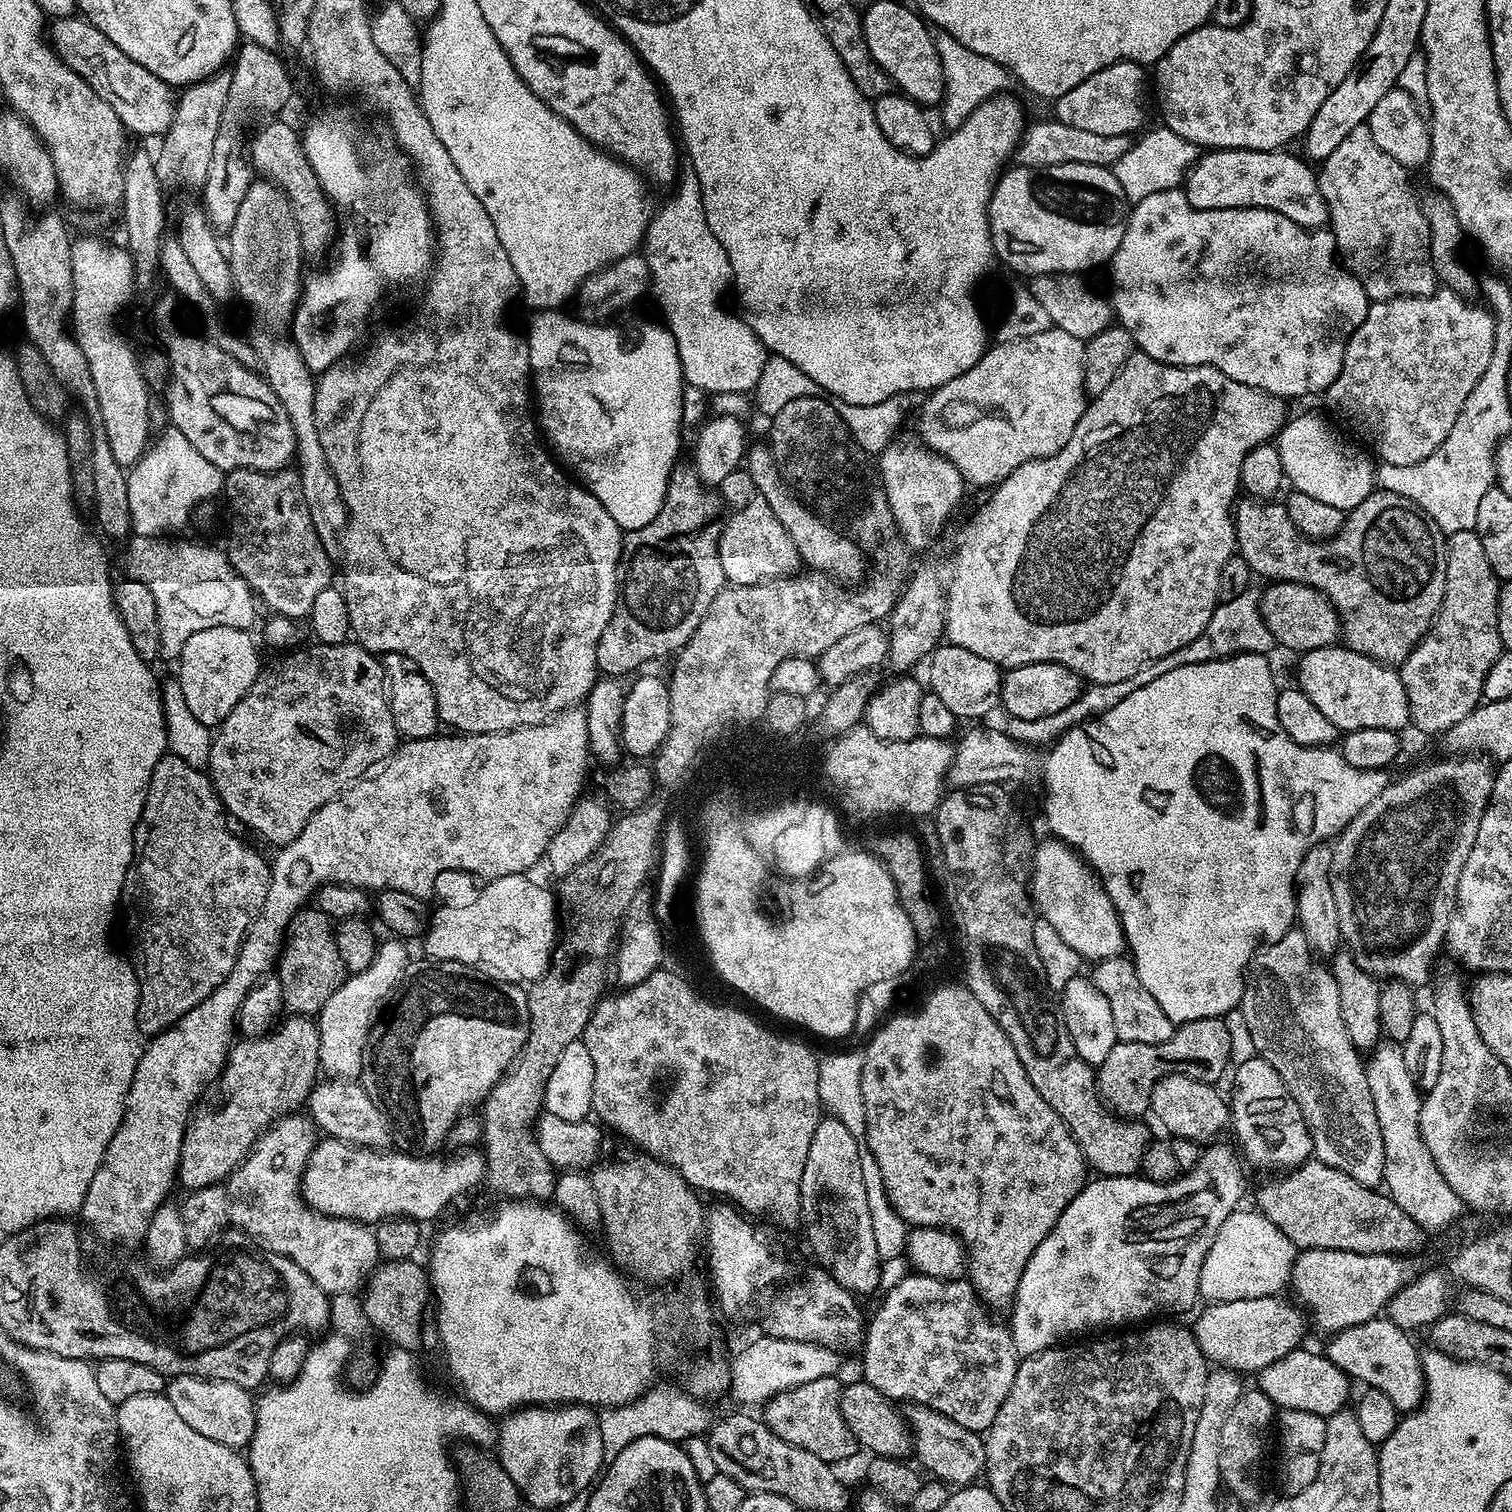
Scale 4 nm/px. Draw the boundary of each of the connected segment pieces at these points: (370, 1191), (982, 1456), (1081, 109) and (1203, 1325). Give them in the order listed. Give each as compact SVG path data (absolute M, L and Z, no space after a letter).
M324 1138L317 1143L310 1154L308 1165L304 1168L304 1176L300 1179L300 1195L315 1212L327 1216L355 1218L369 1226L375 1226L393 1216L404 1216L408 1220L425 1222L424 1220L432 1220L440 1215L455 1196L478 1187L485 1179L483 1151L468 1147L448 1155L452 1156L444 1157L444 1154L413 1156L399 1150L362 1148L359 1144L347 1144L345 1140Z
M908 1404L906 1419L908 1421L908 1429L912 1432L915 1459L920 1459L921 1465L919 1464L919 1467L925 1473L928 1471L927 1475L929 1477L943 1480L949 1486L972 1486L979 1481L976 1480L979 1476L981 1479L985 1475L986 1450L984 1449L984 1436L981 1433L966 1430L966 1426L958 1426L958 1422L946 1418L946 1414L938 1414L938 1410L930 1410L921 1404Z
M1119 60L1116 64L1098 70L1098 74L1090 74L1090 78L1078 82L1074 90L1066 90L1066 94L1062 94L1060 99L1055 101L1055 119L1070 126L1078 126L1078 130L1090 130L1093 134L1132 136L1139 133L1145 127L1143 124L1148 116L1148 104L1150 108L1150 76L1144 72L1147 72L1145 65L1136 64L1133 60Z
M1279 1295L1263 1296L1262 1298L1242 1298L1234 1302L1212 1302L1204 1306L1208 1308L1201 1310L1200 1317L1197 1318L1196 1324L1194 1323L1196 1341L1202 1354L1213 1365L1229 1368L1232 1372L1259 1374L1266 1366L1270 1366L1270 1362L1278 1362L1278 1358L1286 1358L1286 1354L1297 1351L1303 1345L1300 1343L1304 1340L1306 1316L1291 1299L1290 1301L1280 1299L1284 1298Z

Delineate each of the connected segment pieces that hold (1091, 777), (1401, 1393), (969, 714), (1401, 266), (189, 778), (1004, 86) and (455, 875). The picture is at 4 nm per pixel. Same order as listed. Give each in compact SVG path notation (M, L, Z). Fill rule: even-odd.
M1242 652L1234 656L1227 656L1225 660L1202 662L1194 666L1178 666L1178 670L1170 670L1167 674L1162 674L1162 678L1154 678L1154 682L1146 682L1146 686L1140 687L1139 690L1134 690L1134 694L1129 694L1125 700L1118 702L1118 706L1106 710L1106 714L1096 716L1093 720L1087 720L1085 724L1079 724L1070 730L1066 730L1066 734L1058 737L1051 747L1045 751L1049 752L1044 756L1044 820L1048 823L1049 830L1052 831L1049 833L1055 839L1064 841L1068 847L1076 849L1077 853L1087 860L1090 867L1092 867L1092 871L1100 877L1100 882L1103 884L1110 902L1114 902L1116 907L1116 913L1124 931L1126 948L1130 953L1132 963L1136 966L1136 973L1142 982L1142 986L1146 986L1146 990L1150 990L1150 995L1154 997L1154 1002L1158 1002L1158 1006L1162 1006L1162 1010L1166 1013L1166 1018L1170 1018L1173 1025L1176 1026L1191 1020L1197 1020L1198 1018L1210 1018L1211 1016L1223 1018L1239 1005L1244 993L1244 977L1248 970L1248 963L1256 955L1258 945L1261 941L1271 942L1282 938L1282 934L1293 931L1294 925L1297 923L1296 871L1304 855L1316 847L1317 844L1331 841L1339 836L1340 831L1359 812L1366 810L1366 806L1370 806L1370 802L1374 802L1374 798L1378 798L1378 794L1382 794L1382 790L1386 790L1390 783L1390 776L1387 776L1389 773L1383 768L1375 768L1371 772L1362 772L1358 766L1346 764L1343 754L1335 747L1311 748L1310 746L1302 746L1298 742L1294 742L1294 738L1290 738L1290 734L1286 734L1286 730L1282 730L1282 722L1278 722L1278 710L1276 709L1278 683L1276 684L1275 678L1272 677L1272 668L1268 665L1268 659L1267 655L1258 652Z
M1377 1318L1370 1322L1362 1322L1358 1326L1350 1326L1346 1330L1335 1333L1326 1349L1326 1355L1334 1366L1338 1366L1353 1381L1361 1380L1361 1385L1382 1390L1382 1394L1390 1397L1390 1402L1401 1414L1416 1411L1424 1402L1424 1371L1420 1365L1421 1353L1416 1352L1416 1344L1412 1341L1413 1337L1407 1332L1403 1332L1394 1322L1387 1318Z
M944 642L932 651L926 661L926 667L928 667L927 687L934 694L938 694L938 698L942 698L942 702L950 710L950 714L956 716L957 721L980 722L983 721L980 720L983 716L990 715L994 710L997 711L1000 702L1002 669L1000 665L990 662L990 658L978 658L978 654L970 654L970 650L966 650L962 646Z
M1367 123L1354 126L1354 130L1350 130L1350 134L1346 134L1344 141L1334 149L1334 154L1326 157L1318 168L1320 193L1322 198L1328 203L1330 231L1336 237L1339 259L1342 261L1343 267L1351 272L1354 278L1358 278L1358 282L1362 282L1362 290L1366 290L1368 299L1372 302L1389 300L1399 296L1429 296L1438 287L1436 271L1432 265L1432 231L1428 225L1427 218L1424 216L1424 212L1420 208L1420 196L1418 192L1412 189L1408 176L1410 176L1409 169L1404 168L1398 162L1394 162L1394 158L1390 158L1390 154L1386 154L1386 150L1380 149L1378 142L1374 142L1374 134L1370 134Z
M166 754L158 762L158 766L152 775L152 781L148 787L148 797L144 803L144 813L140 815L140 821L136 824L136 854L132 862L132 867L128 869L124 879L124 890L120 893L122 905L122 924L124 920L124 932L128 935L128 948L132 951L130 963L136 971L136 980L140 984L140 1001L136 1011L136 1022L140 1026L141 1033L155 1034L164 1031L182 1014L194 1010L198 1002L202 1002L234 970L234 962L240 953L240 946L244 943L244 938L248 934L248 928L258 918L262 910L262 902L266 902L266 890L270 890L270 878L272 877L272 865L260 852L255 852L248 844L243 844L234 833L228 829L230 825L229 817L224 810L224 804L220 800L220 795L216 793L207 771L195 768L189 762L173 754Z
M933 27L932 37L944 75L944 99L938 111L944 119L945 129L951 130L962 126L962 122L966 122L966 118L970 118L970 114L974 114L974 110L978 110L978 106L982 106L982 102L991 96L1007 93L1010 73L1003 64L994 62L994 58L986 58L986 54L974 54L970 46L962 46L962 42L958 42L958 38L954 38L945 28Z
M440 872L434 889L435 895L440 895L440 905L431 909L422 937L427 959L465 964L495 980L521 986L539 980L551 965L558 943L558 900L553 889L535 884L530 877L504 876L479 884L469 872Z

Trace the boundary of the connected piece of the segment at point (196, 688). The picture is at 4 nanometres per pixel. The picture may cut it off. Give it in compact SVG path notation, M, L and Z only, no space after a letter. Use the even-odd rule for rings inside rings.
M210 626L190 634L186 646L178 653L180 673L178 679L186 696L187 705L198 722L219 726L238 706L238 702L254 686L256 676L262 667L262 659L256 653L251 631L234 626Z

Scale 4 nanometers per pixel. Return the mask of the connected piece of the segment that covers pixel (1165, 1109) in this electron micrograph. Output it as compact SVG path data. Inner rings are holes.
M1172 1072L1163 1076L1154 1086L1150 1094L1150 1112L1168 1132L1181 1136L1184 1140L1204 1140L1212 1142L1225 1127L1230 1124L1230 1104L1220 1097L1219 1087L1202 1082L1198 1078L1190 1078L1181 1072Z

